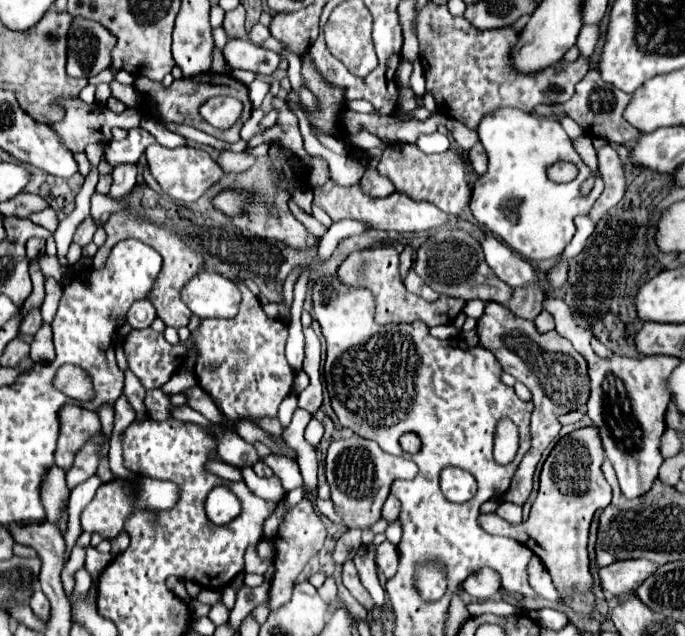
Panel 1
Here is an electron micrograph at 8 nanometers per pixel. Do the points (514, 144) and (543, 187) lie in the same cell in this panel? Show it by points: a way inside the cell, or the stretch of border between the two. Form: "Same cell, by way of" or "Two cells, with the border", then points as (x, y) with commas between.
Same cell, by way of (521, 166)

